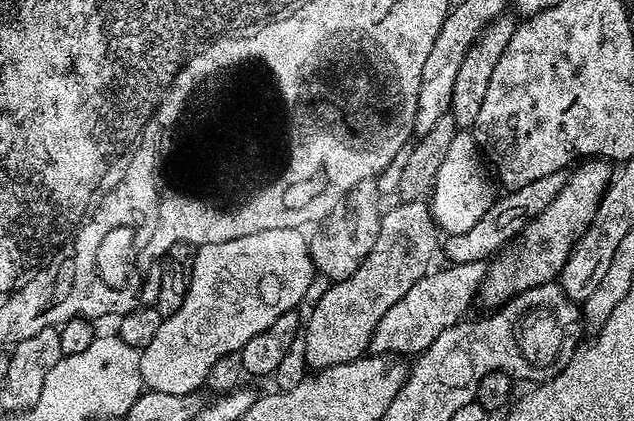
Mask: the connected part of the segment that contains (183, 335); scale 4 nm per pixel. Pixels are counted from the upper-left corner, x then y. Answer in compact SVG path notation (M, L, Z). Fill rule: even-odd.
M295 227L263 229L263 233L251 233L251 237L235 237L235 241L203 243L196 251L197 256L191 259L189 288L183 305L179 305L175 313L164 316L155 337L151 337L146 347L140 348L141 382L148 390L184 395L200 392L205 387L207 373L211 373L211 365L215 365L219 357L240 351L251 337L259 337L267 325L275 325L283 313L297 311L315 278L309 240Z

